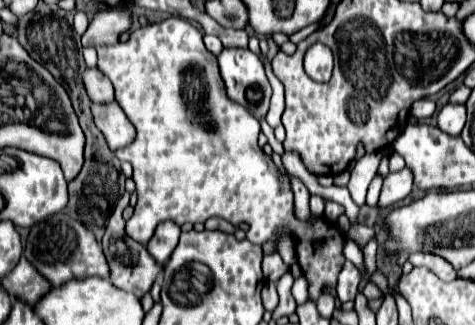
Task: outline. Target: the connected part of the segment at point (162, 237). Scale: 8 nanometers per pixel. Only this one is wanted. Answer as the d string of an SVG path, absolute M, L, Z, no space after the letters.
M163 222L155 230L153 238L149 240L147 250L157 262L161 262L161 266L165 266L167 258L171 258L175 246L177 246L177 242L179 242L179 226L175 222Z

